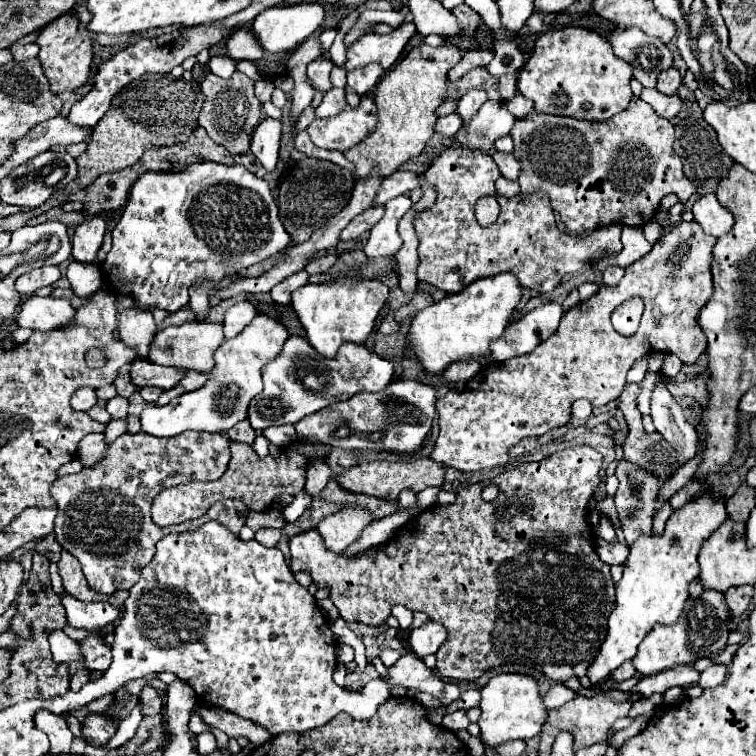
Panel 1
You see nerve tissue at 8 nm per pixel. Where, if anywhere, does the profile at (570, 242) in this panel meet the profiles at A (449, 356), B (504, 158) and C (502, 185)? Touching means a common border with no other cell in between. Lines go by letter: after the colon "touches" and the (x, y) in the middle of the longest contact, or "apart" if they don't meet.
A: touches (489, 276)
B: touches (495, 163)
C: touches (507, 196)

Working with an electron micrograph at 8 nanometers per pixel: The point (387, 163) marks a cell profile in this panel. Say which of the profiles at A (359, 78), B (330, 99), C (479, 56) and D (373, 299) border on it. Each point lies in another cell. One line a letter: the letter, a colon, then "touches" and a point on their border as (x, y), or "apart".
A: touches (379, 79)
B: apart
C: touches (453, 66)
D: apart

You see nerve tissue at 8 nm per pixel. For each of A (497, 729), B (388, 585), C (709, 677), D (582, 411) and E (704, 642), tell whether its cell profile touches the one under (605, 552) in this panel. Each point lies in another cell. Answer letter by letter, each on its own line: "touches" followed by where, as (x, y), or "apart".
A: apart
B: touches (599, 555)
C: apart
D: apart
E: apart

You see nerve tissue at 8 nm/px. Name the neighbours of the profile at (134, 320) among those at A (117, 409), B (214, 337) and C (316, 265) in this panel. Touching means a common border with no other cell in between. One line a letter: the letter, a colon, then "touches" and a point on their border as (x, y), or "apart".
A: apart
B: touches (151, 344)
C: apart

